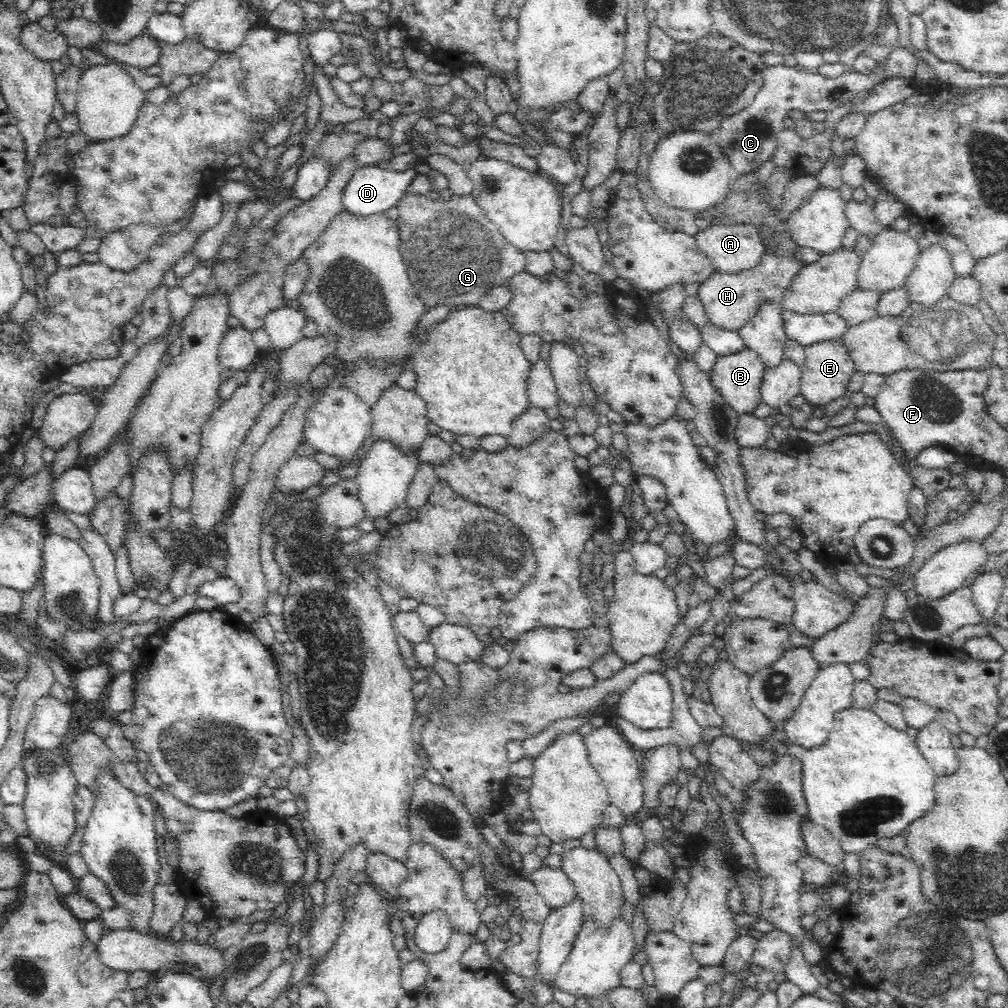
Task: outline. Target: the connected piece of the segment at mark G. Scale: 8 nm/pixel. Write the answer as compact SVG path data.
M404 194L398 202L400 235L402 235L403 258L408 274L418 295L428 303L429 308L437 304L478 306L489 290L504 286L510 279L526 271L525 251L519 251L503 238L497 227L488 221L478 203L469 196L453 196L450 200L432 202L425 195Z

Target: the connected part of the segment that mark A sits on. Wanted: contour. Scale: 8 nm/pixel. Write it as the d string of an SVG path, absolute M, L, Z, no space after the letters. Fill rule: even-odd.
M739 221L732 224L717 223L695 234L698 246L713 262L714 270L724 275L734 275L741 271L752 269L761 262L766 254L766 246L763 244L760 228L748 221Z

